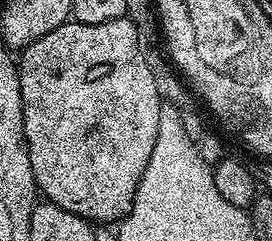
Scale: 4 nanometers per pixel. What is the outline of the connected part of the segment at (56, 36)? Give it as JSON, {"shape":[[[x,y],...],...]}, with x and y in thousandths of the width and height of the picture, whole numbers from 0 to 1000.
{"shape":[[[456,71],[415,87],[371,87],[371,104],[250,87],[210,120],[165,137],[165,154],[121,170],[103,195],[81,199],[74,228],[85,232],[66,232],[63,245],[85,423],[85,564],[99,589],[99,631],[129,722],[132,780],[169,838],[224,851],[224,867],[254,867],[254,884],[283,884],[349,934],[419,929],[449,913],[452,896],[482,871],[504,768],[533,718],[533,685],[548,685],[548,647],[563,639],[563,598],[577,585],[577,502],[603,432],[592,423],[592,390],[577,378],[577,349],[563,328],[559,266],[526,232],[511,191],[518,191],[511,120],[485,79]]]}

